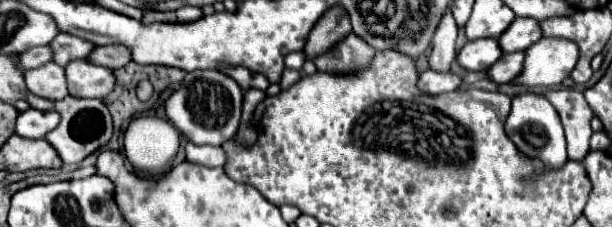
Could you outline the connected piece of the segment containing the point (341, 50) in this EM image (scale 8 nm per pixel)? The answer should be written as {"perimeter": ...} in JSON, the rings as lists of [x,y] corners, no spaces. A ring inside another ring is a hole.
{"perimeter":[[[350,32],[344,40],[340,40],[340,44],[332,46],[324,54],[318,54],[312,62],[318,70],[346,74],[364,68],[372,60],[374,52],[376,50],[372,46],[368,46],[360,36]]]}

